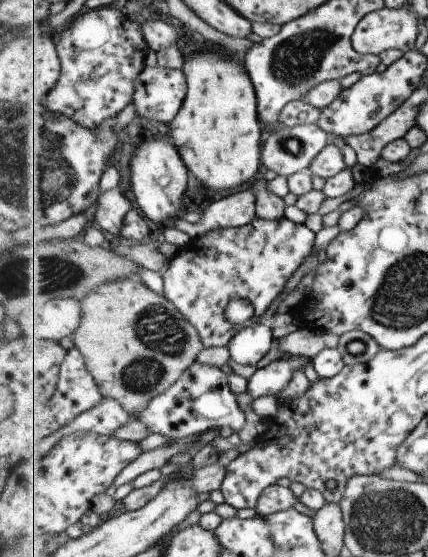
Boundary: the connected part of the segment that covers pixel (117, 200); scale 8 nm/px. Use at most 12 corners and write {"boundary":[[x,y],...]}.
{"boundary":[[118,188],[99,194],[92,222],[122,241],[131,200]]}

